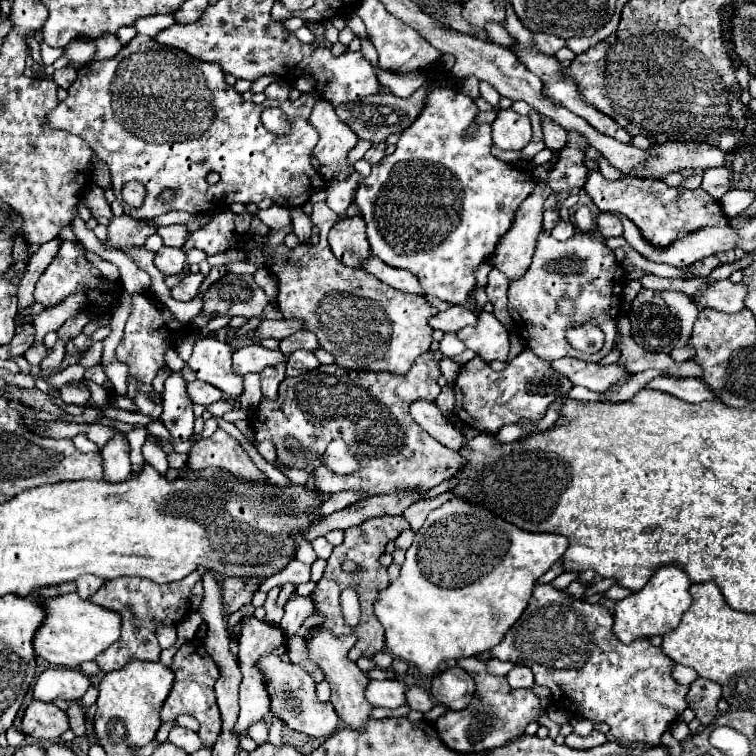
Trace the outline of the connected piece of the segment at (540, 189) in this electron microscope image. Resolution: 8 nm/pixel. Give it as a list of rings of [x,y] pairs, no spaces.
[[[536,181],[536,183],[534,183],[534,191],[532,191],[532,193],[526,197],[526,201],[518,207],[510,231],[500,239],[500,243],[498,243],[498,247],[496,247],[494,255],[492,255],[494,265],[496,265],[498,269],[502,269],[508,279],[518,279],[518,277],[524,275],[526,269],[530,267],[530,259],[532,259],[532,253],[534,253],[534,247],[536,247],[536,237],[538,237],[538,233],[542,233],[544,201],[548,199],[550,193],[552,193],[552,189],[548,187],[548,183],[544,183],[544,181]]]

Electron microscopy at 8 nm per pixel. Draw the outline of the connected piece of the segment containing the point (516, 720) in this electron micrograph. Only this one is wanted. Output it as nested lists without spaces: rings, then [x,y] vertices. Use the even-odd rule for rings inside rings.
[[[474,657],[458,659],[458,665],[470,673],[476,681],[476,693],[472,703],[462,711],[446,711],[436,721],[436,731],[440,741],[456,753],[482,753],[506,745],[512,739],[524,735],[524,729],[530,721],[536,721],[542,707],[532,689],[512,689],[506,683],[506,677],[494,677],[486,671],[486,665]]]

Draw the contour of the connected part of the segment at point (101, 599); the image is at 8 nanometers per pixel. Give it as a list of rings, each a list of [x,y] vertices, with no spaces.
[[[198,571],[190,573],[178,583],[154,583],[150,579],[134,579],[134,577],[122,577],[116,581],[106,581],[96,595],[90,597],[92,603],[112,609],[120,613],[122,617],[122,635],[114,647],[108,647],[94,659],[98,667],[108,673],[124,667],[130,659],[146,659],[146,661],[158,661],[160,657],[160,645],[156,639],[156,627],[158,625],[178,625],[182,619],[186,619],[186,613],[190,611],[190,591],[192,587],[202,579]]]

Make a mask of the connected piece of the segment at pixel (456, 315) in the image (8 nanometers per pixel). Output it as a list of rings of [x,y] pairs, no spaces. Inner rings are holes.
[[[452,305],[448,311],[434,315],[430,321],[432,329],[440,331],[460,331],[466,325],[476,325],[476,313],[462,305]]]

